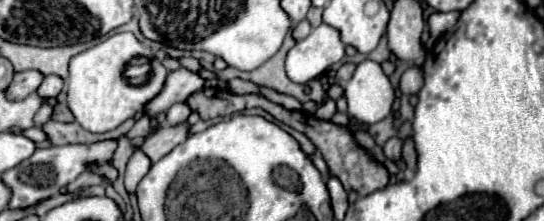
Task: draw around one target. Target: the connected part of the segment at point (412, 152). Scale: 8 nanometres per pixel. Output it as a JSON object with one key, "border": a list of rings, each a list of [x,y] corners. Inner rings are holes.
{"border":[[[407,138],[405,144],[403,144],[403,160],[405,160],[409,172],[415,172],[417,170],[417,150],[415,150],[411,138]]]}

